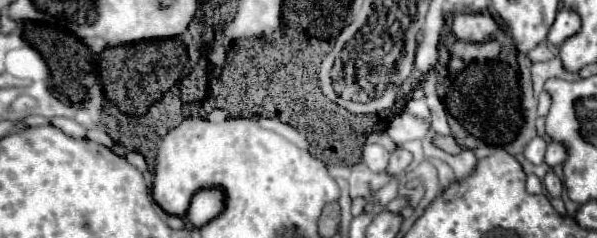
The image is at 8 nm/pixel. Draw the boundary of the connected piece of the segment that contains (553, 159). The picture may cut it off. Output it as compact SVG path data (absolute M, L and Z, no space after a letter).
M550 142L550 144L548 144L546 160L544 160L548 166L558 166L558 164L562 164L566 158L568 158L568 148L564 148L564 144L556 144L556 142Z

